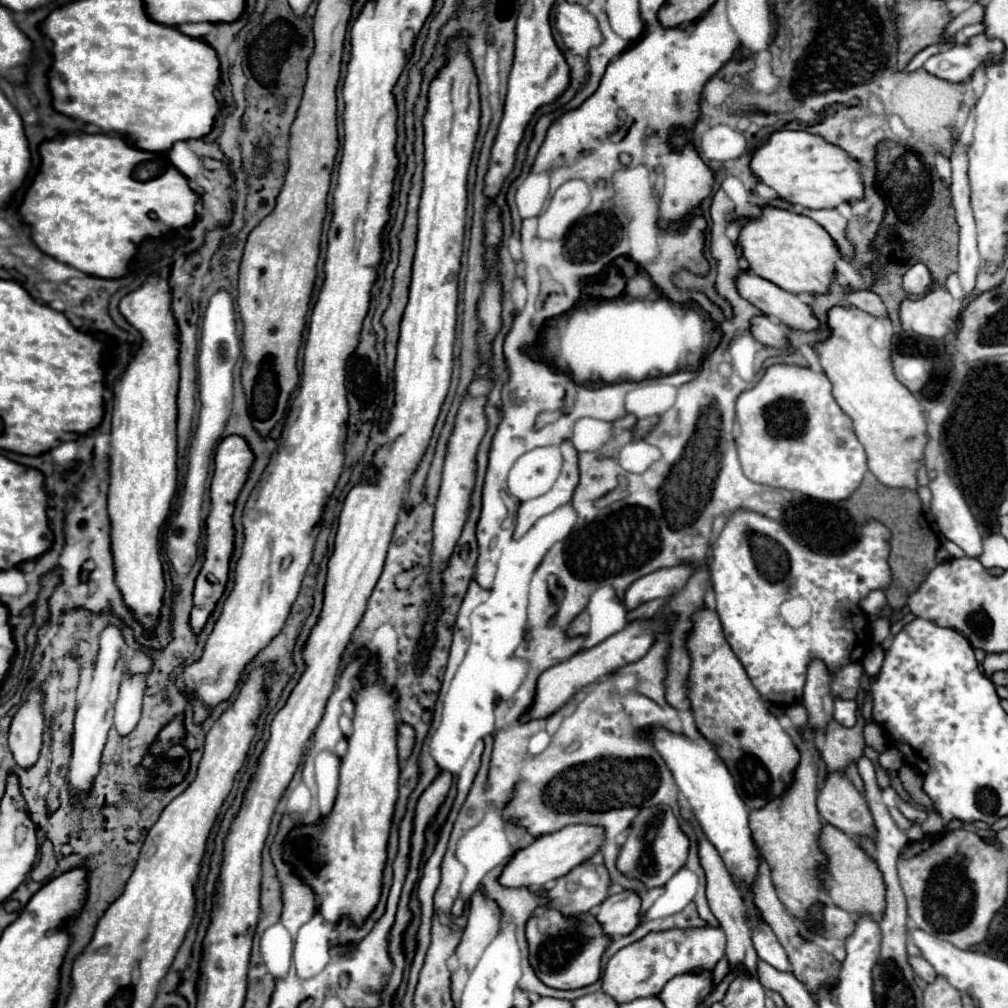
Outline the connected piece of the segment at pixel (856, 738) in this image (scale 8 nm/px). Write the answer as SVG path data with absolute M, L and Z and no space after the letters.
M830 720L824 730L824 746L820 756L828 770L844 772L848 764L856 762L862 756L864 740L862 740L862 722L856 728L844 728L836 720Z

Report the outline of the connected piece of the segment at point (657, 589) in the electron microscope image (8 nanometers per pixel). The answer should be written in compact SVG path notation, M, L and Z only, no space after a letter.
M676 566L676 568L662 568L648 576L638 578L624 594L626 610L634 610L640 604L650 602L654 598L672 596L686 584L690 574L692 574L690 566Z

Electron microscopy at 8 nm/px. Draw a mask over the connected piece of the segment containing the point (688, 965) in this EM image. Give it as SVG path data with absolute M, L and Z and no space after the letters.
M692 928L692 930L666 930L652 932L642 940L618 950L606 964L602 974L602 992L612 996L618 1004L626 1004L638 998L650 998L660 994L664 984L678 974L688 972L712 972L718 960L724 956L726 937L720 928Z

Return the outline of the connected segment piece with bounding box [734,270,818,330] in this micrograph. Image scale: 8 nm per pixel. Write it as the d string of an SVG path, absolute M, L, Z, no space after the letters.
M742 272L736 276L738 294L754 304L762 314L776 318L778 322L796 330L816 330L818 320L812 316L808 304L804 304L796 294L790 294L776 284L756 276L754 272Z

